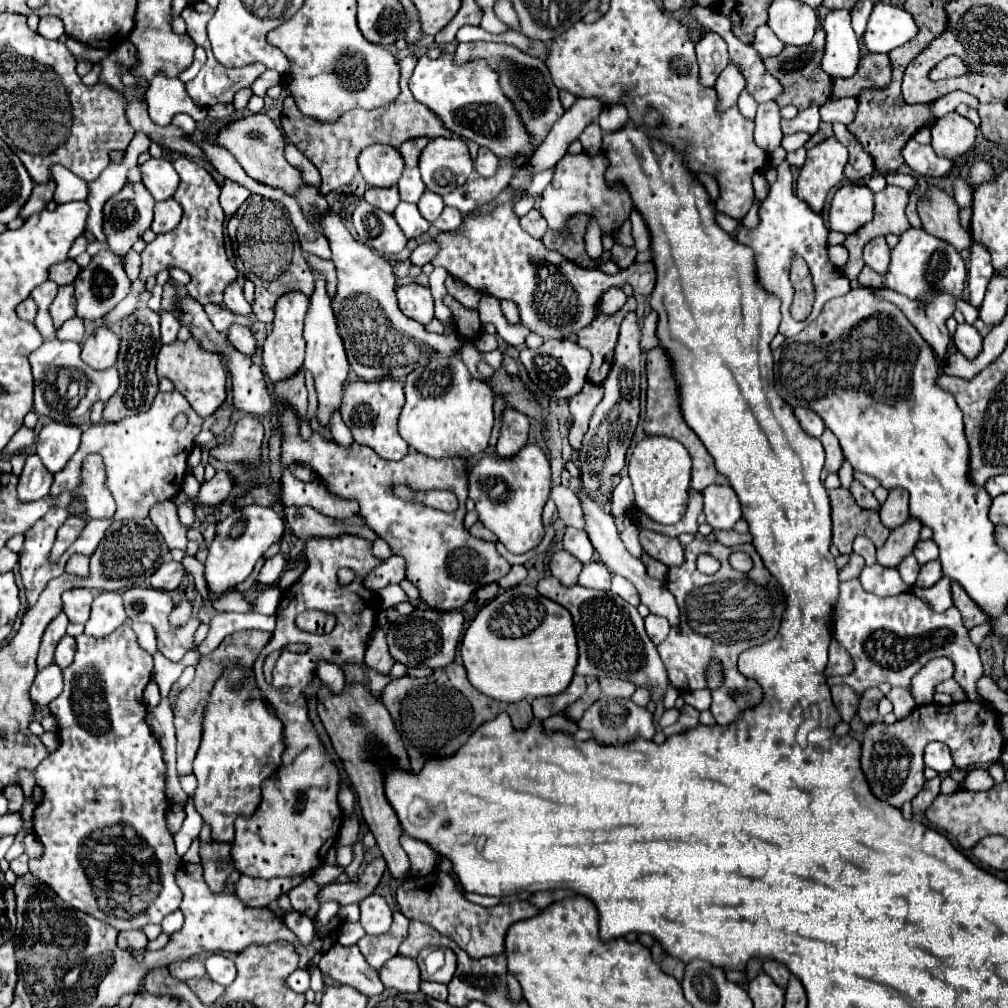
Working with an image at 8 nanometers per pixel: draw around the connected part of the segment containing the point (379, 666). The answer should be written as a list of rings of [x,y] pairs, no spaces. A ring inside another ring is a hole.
[[[376,629],[368,641],[368,649],[366,649],[366,665],[382,675],[388,675],[394,659],[392,655],[388,655],[388,645],[386,645],[386,637],[382,629]]]

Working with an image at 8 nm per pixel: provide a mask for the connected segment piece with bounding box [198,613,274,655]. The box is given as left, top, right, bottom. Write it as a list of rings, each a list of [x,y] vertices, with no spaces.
[[[218,613],[210,621],[208,637],[200,643],[198,651],[202,655],[212,653],[226,635],[232,635],[236,631],[244,629],[262,629],[262,631],[274,631],[274,617],[264,617],[258,613]]]

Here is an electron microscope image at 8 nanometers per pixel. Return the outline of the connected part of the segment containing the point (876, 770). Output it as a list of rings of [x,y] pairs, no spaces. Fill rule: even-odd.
[[[928,703],[916,707],[906,719],[896,721],[894,725],[874,723],[864,733],[862,743],[862,771],[868,781],[872,795],[888,805],[900,809],[906,801],[912,801],[920,787],[924,785],[924,747],[930,741],[942,741],[950,747],[956,769],[972,769],[978,765],[990,765],[1002,755],[1002,735],[998,731],[998,713],[980,703],[952,703],[938,705]],[[956,727],[968,727],[964,733]]]

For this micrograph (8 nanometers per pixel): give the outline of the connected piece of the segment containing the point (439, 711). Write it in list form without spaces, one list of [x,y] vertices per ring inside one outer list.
[[[450,663],[448,667],[436,669],[430,677],[414,679],[406,675],[392,679],[382,691],[382,703],[392,715],[398,733],[402,735],[414,773],[424,767],[424,761],[428,757],[454,755],[480,725],[492,721],[500,713],[508,713],[516,729],[526,729],[534,719],[530,701],[500,703],[488,699],[486,695],[480,695],[480,691],[468,683],[464,665],[460,663]]]

